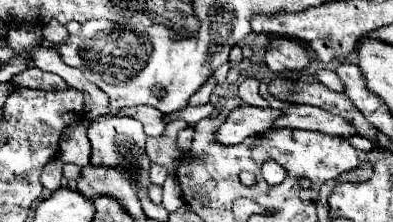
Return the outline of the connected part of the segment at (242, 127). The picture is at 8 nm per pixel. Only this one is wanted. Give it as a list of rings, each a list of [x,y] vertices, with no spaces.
[[[249,105],[239,107],[239,109],[231,111],[229,119],[217,129],[215,139],[227,147],[237,145],[251,135],[265,133],[273,125],[273,121],[281,115],[283,115],[283,111],[273,109],[273,107],[265,107],[265,109],[249,107]]]

